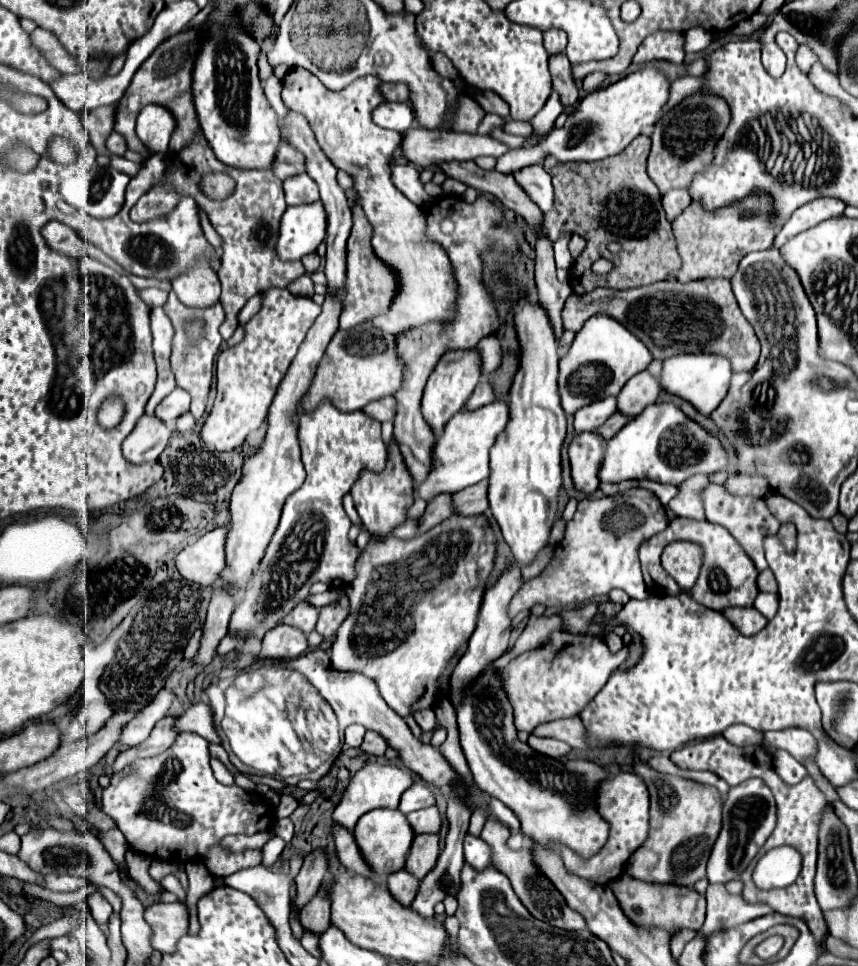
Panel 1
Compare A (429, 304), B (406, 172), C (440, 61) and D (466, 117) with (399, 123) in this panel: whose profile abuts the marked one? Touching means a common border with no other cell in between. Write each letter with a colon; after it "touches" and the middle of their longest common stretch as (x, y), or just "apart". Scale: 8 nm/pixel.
A: touches (380, 125)
B: apart
C: apart
D: apart

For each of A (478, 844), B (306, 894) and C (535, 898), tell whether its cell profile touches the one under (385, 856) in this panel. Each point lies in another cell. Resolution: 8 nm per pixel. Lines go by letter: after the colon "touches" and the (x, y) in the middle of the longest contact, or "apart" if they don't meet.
A: apart
B: apart
C: apart

